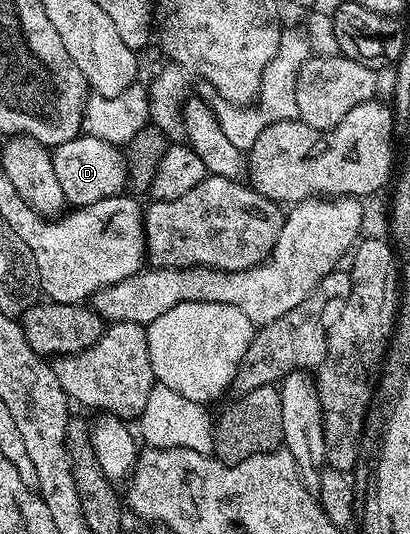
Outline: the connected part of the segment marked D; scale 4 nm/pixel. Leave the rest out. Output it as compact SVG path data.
M82 135L52 150L56 178L70 206L90 205L99 200L116 198L117 192L126 188L129 172L125 166L124 152L111 142Z

